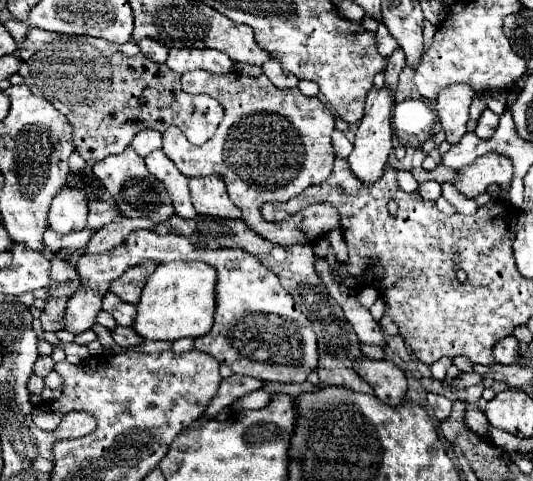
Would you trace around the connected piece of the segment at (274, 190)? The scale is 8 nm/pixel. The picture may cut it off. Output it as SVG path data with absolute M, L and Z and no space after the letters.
M190 71L182 75L182 87L186 93L208 93L216 97L224 109L226 115L222 123L218 125L216 135L206 141L204 145L192 145L186 141L186 135L178 129L168 129L164 133L164 153L174 161L174 165L180 169L186 177L204 177L204 175L222 175L222 181L226 183L228 195L236 207L242 209L242 221L246 221L260 237L270 239L278 245L294 245L294 243L312 243L326 235L330 229L340 227L340 215L338 209L332 203L320 203L310 205L310 209L302 209L300 213L282 221L264 221L260 215L260 205L266 201L282 203L296 195L300 195L306 187L318 185L326 181L334 167L334 147L332 147L332 131L334 131L334 115L330 109L318 99L318 97L306 97L298 89L278 89L272 85L272 81L266 75L258 77L246 77L236 71L230 75L210 75L210 71Z

